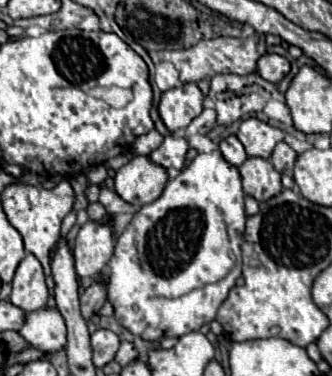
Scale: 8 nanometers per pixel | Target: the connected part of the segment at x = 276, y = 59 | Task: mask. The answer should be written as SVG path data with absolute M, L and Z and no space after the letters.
M266 53L258 59L258 75L262 75L270 83L278 83L284 75L290 73L290 63L286 57L276 53Z

